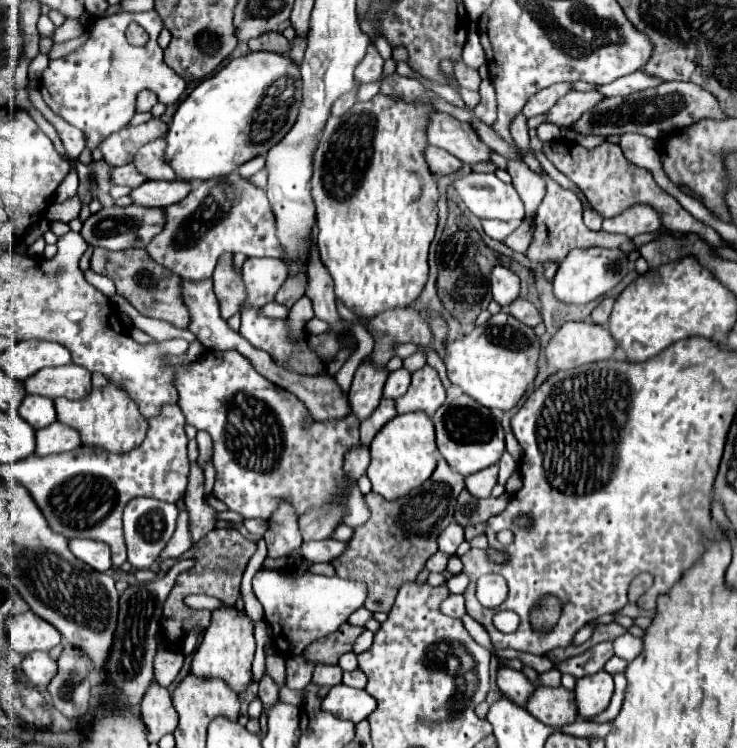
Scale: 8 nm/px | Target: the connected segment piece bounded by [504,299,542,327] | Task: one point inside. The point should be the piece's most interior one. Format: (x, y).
(524, 311)

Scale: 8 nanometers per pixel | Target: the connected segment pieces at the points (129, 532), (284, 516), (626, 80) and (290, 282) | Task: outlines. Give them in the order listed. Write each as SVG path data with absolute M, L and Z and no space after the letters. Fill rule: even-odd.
M136 497L124 509L128 563L148 569L174 533L174 521L156 521L156 499Z
M286 503L278 507L278 511L268 521L268 531L264 535L268 545L268 557L288 557L292 551L296 551L302 545L302 537L298 531L298 519L294 515L294 509Z
M636 71L636 73L630 73L626 77L618 77L618 81L612 81L610 85L598 85L596 91L604 97L614 97L614 95L620 95L620 97L626 97L626 95L632 95L636 91L642 91L642 89L648 89L648 87L654 87L654 85L660 85L662 81L656 79L656 77L650 77L646 75L644 71Z
M288 277L280 287L280 291L276 293L274 301L290 309L304 295L304 289L306 289L306 277Z

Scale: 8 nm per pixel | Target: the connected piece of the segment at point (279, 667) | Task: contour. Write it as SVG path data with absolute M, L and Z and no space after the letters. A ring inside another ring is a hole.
M272 655L266 659L266 667L270 677L276 681L276 685L284 685L284 659L280 659L278 655Z

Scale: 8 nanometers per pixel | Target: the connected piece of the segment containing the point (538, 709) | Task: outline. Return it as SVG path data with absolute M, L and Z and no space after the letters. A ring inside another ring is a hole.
M536 687L526 703L526 709L542 723L556 729L576 721L574 693L564 687Z

